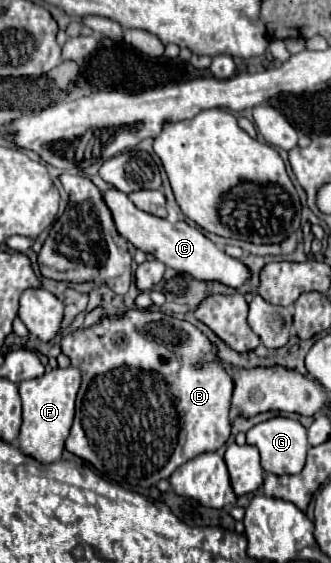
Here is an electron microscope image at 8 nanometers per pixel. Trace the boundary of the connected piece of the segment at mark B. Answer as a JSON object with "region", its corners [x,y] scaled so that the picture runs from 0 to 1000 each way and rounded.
{"region":[[[390,551],[372,561],[341,561],[341,565],[311,565],[299,575],[257,583],[257,586],[233,586],[215,590],[202,597],[184,600],[184,622],[190,629],[215,639],[215,650],[233,650],[251,664],[251,679],[233,700],[233,718],[227,718],[227,750],[215,760],[215,771],[196,785],[196,796],[275,821],[293,838],[323,849],[329,856],[347,856],[360,863],[426,863],[426,867],[450,867],[468,863],[480,853],[511,849],[523,842],[523,835],[535,835],[547,824],[559,824],[565,817],[613,806],[613,803],[650,803],[668,792],[680,792],[692,771],[698,771],[698,750],[692,750],[692,710],[704,700],[704,675],[686,664],[686,657],[674,654],[674,647],[656,639],[656,622],[650,615],[571,572],[559,568],[535,568],[523,561],[468,554],[468,551]]]}

